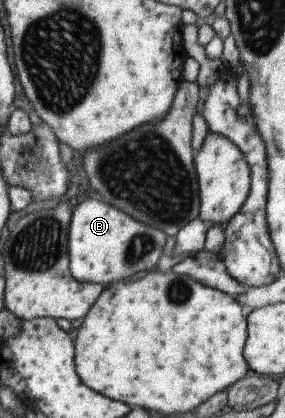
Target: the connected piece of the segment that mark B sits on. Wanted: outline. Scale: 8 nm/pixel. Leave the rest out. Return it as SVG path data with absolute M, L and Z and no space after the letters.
M101 199L77 203L71 211L67 231L68 269L75 281L103 286L111 281L129 279L135 273L149 271L155 264L163 263L161 251L166 235L145 223L135 223L135 219Z

